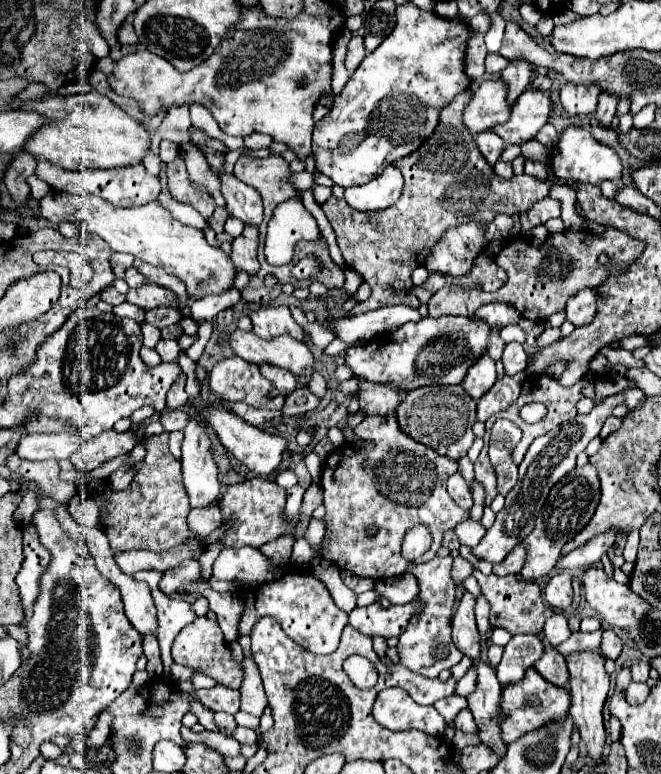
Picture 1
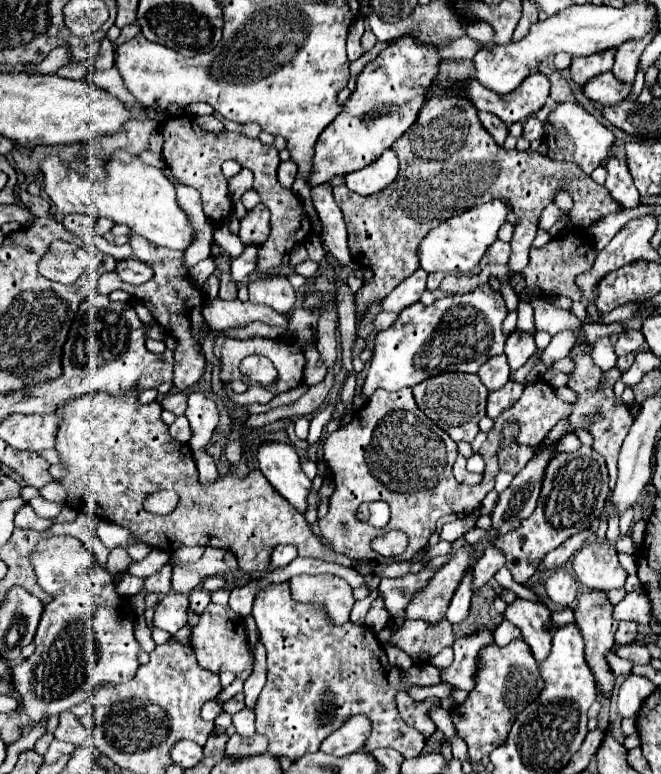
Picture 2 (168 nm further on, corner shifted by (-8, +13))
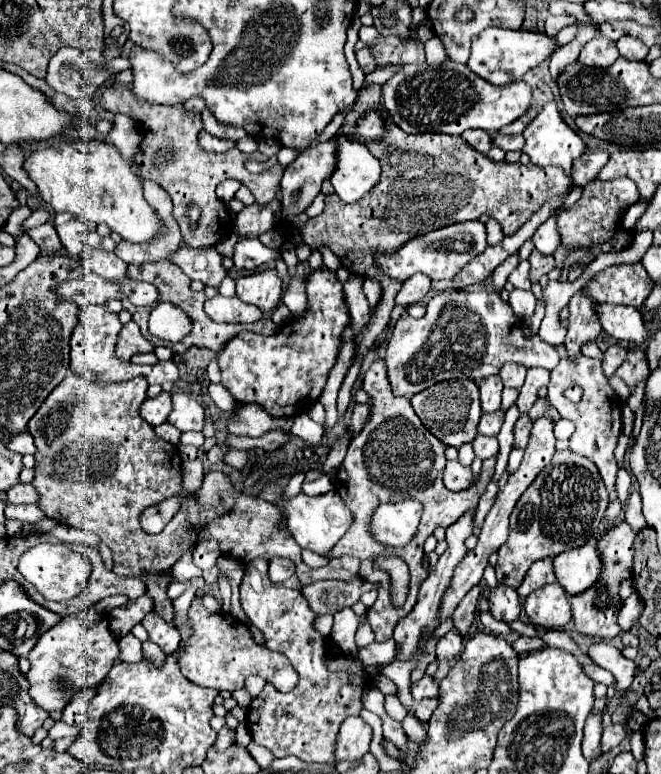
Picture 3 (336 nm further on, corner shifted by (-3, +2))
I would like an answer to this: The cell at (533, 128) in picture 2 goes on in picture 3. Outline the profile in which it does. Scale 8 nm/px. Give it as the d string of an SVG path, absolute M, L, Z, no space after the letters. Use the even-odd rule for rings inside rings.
M493 133L491 143L497 145L503 151L521 151L525 139L523 135L503 135L503 133Z

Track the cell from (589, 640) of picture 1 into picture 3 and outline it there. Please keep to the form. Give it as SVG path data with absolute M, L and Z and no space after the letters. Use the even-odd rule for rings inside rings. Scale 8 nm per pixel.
M633 593L633 595L623 603L623 607L621 607L621 613L619 613L619 627L621 627L623 631L631 629L631 627L633 627L633 621L639 619L641 611L643 611L643 601L639 599L639 595Z

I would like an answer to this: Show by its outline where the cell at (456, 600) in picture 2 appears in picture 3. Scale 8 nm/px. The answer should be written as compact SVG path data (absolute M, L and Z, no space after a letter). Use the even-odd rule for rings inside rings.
M451 629L437 643L437 659L453 659L455 655L461 653L461 649L463 649L463 639L455 629Z

